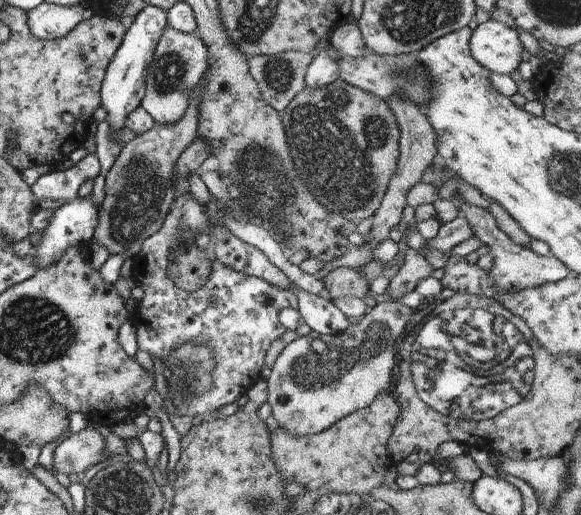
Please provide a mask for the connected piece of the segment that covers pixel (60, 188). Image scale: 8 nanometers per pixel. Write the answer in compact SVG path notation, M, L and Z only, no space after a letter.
M95 154L87 155L63 171L52 169L48 174L38 177L29 187L35 200L49 199L50 201L66 201L77 197L77 190L86 179L98 175L100 165Z

